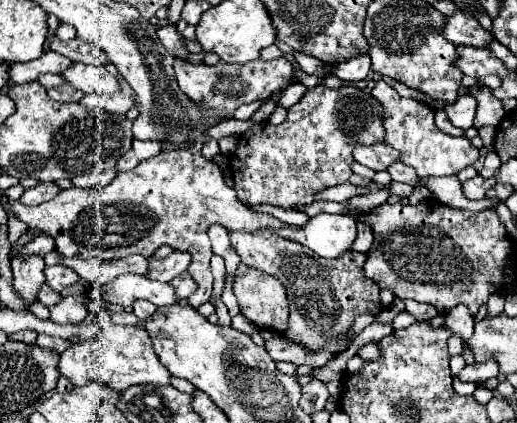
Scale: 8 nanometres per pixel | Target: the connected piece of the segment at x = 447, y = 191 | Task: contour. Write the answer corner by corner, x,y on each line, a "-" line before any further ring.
419,177
419,181
423,183
423,187
427,187
431,191
431,195
441,201
443,205
455,207
455,209
469,209
469,211
483,211
483,209
491,209
495,205
499,205
501,201
497,199
481,199
481,201
469,201
463,193
461,193
461,183
457,181
457,177

